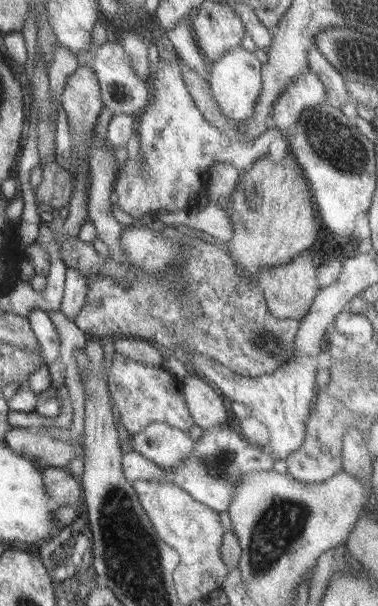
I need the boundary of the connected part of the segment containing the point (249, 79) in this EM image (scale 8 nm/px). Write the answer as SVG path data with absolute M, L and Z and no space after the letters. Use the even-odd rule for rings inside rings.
M242 46L225 52L224 56L216 61L209 62L207 81L210 83L211 95L221 108L224 117L238 123L246 122L248 118L252 118L254 105L262 88L261 66L256 55Z

